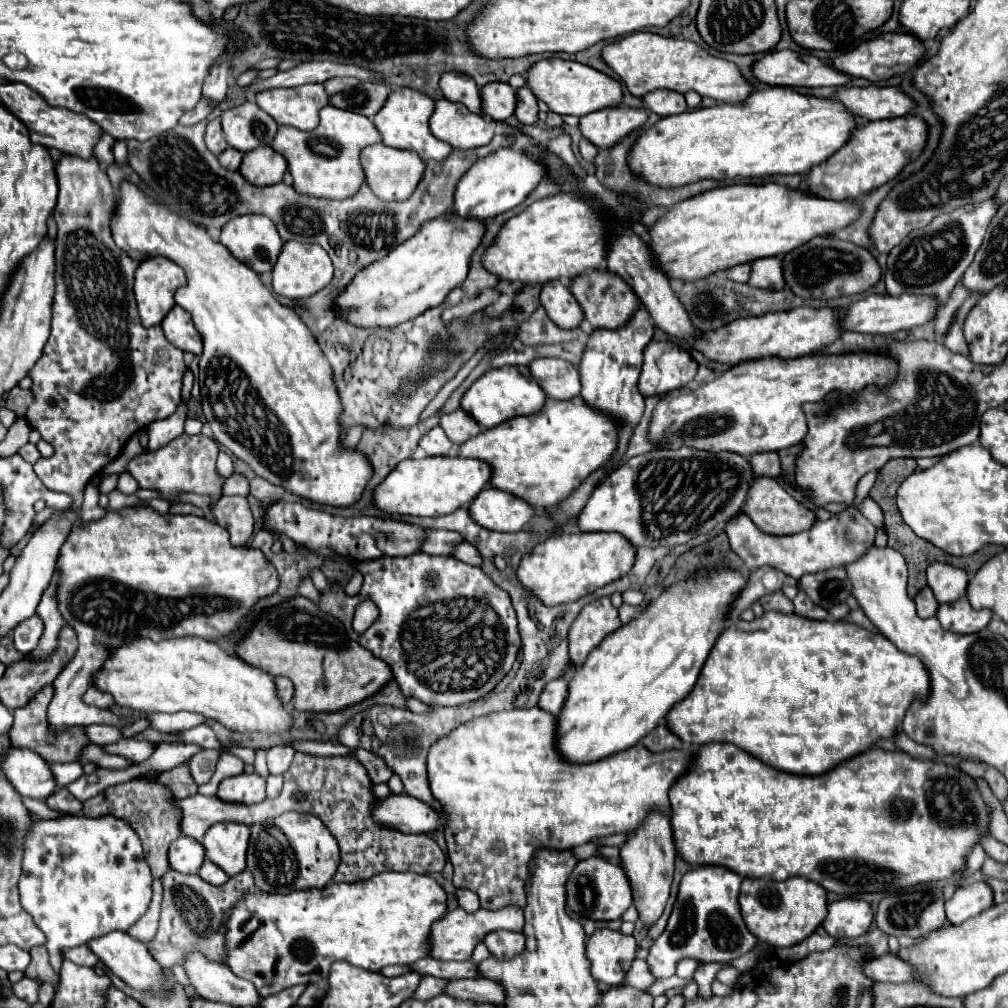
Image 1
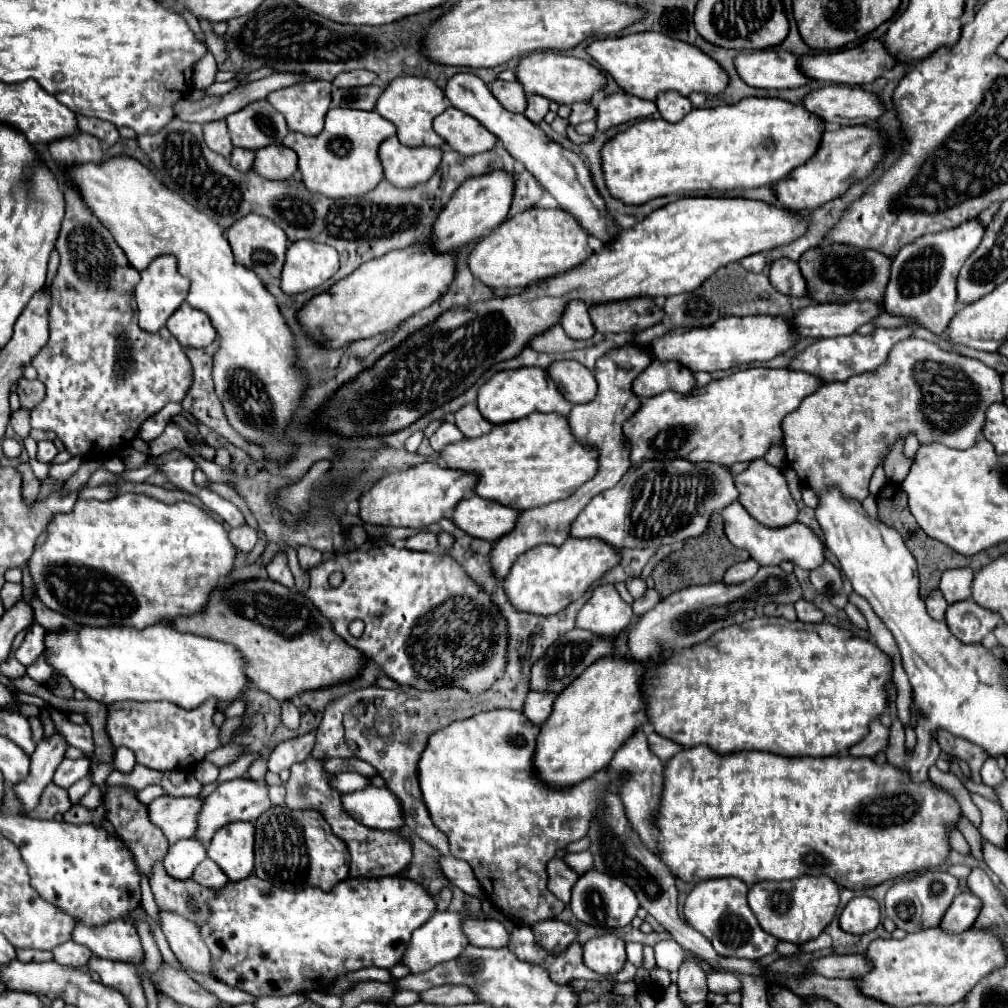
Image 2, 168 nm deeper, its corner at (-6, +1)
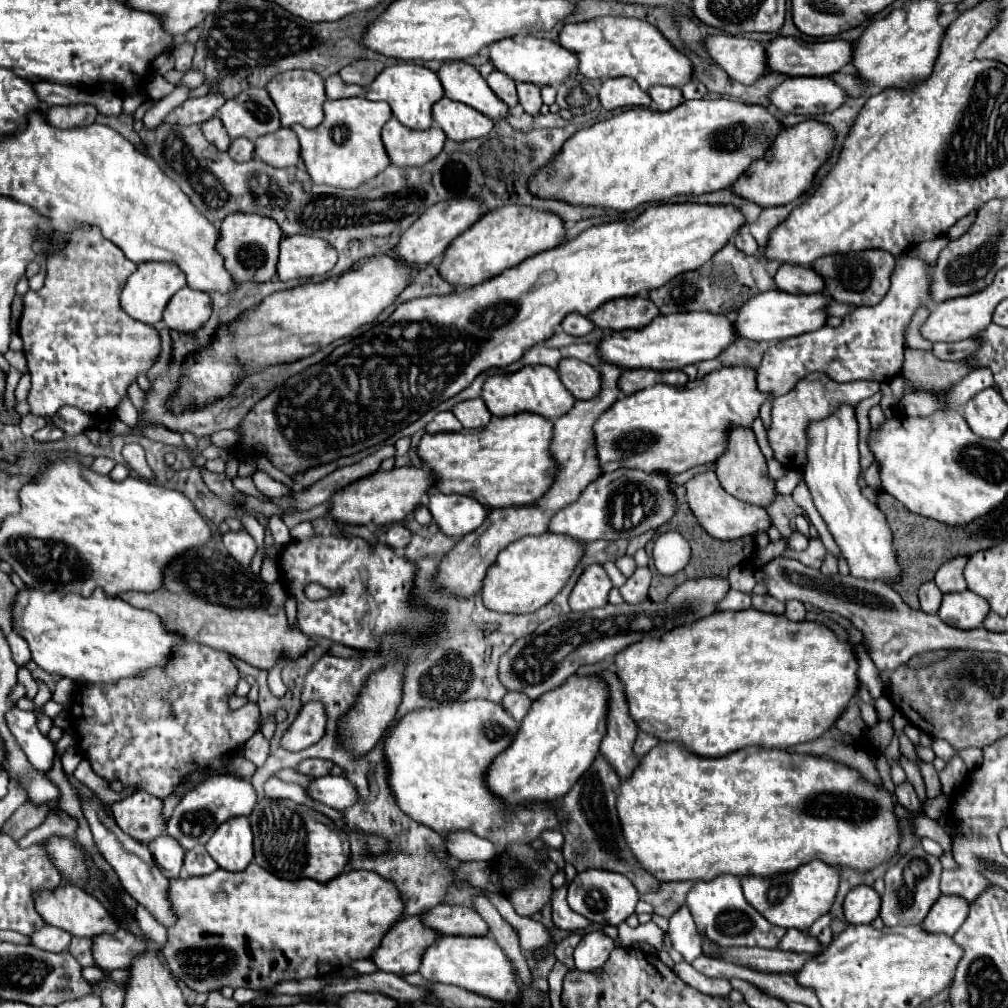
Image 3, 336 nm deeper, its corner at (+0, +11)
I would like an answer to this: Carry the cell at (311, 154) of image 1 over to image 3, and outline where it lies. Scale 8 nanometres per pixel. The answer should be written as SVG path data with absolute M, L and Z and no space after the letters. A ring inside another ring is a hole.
M366 97L326 101L324 115L324 121L316 129L304 129L302 125L292 127L300 139L300 155L314 183L338 189L356 189L390 165L380 139L382 125L392 117L386 101L368 101Z

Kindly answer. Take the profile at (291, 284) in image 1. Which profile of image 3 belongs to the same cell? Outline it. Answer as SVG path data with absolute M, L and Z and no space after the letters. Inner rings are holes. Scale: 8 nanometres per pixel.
M290 235L280 243L278 277L282 281L324 275L336 265L336 249L312 235Z

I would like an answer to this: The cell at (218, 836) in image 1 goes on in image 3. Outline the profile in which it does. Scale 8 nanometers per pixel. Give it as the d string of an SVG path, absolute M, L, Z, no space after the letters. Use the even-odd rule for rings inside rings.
M234 817L220 825L206 843L206 851L226 871L244 871L254 857L252 829L246 817Z

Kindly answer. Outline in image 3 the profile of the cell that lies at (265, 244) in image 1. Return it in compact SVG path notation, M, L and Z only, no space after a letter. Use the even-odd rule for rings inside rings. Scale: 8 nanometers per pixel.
M234 213L222 221L222 227L218 231L218 243L216 251L224 257L224 267L232 275L234 281L270 281L276 275L276 263L278 263L278 243L282 239L282 231L278 229L278 223L270 221L270 217L258 217L250 213Z

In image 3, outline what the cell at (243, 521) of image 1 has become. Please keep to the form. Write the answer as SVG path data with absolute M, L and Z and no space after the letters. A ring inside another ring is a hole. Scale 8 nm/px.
M230 531L230 533L224 533L222 537L224 541L224 547L226 551L242 565L242 567L250 567L252 563L252 557L256 553L256 543L254 539L250 537L250 533L246 531Z

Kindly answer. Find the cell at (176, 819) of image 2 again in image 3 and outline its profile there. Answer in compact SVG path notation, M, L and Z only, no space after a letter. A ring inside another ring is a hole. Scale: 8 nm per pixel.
M136 791L122 801L112 803L110 809L120 829L142 843L152 841L166 829L166 823L162 821L162 799L150 797L148 793Z

